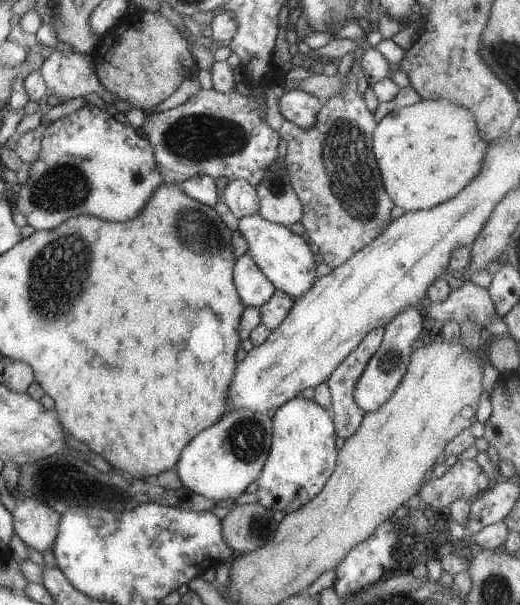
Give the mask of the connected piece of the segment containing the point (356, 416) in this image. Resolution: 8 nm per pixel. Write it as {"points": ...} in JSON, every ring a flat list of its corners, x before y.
{"points":[[378,327,370,330,366,333,366,336,362,337,362,340,358,343,358,346,350,354,347,354,336,368,326,377,326,382,329,392,331,394,331,406,329,410,333,416,333,425,337,436,346,438,356,432,358,426,360,426,364,411,360,410,356,403,353,401,352,391,358,377,362,374,368,359,376,352,378,345,383,339,383,327]]}

